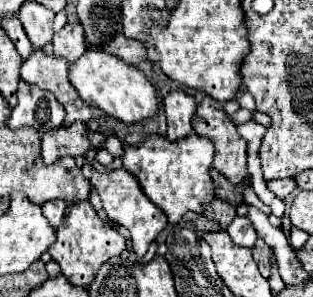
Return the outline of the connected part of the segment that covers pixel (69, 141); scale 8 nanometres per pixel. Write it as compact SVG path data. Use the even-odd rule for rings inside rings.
M73 122L69 128L49 130L41 138L41 158L45 164L53 164L61 156L85 156L91 148L105 142L99 132L89 132L85 122Z

